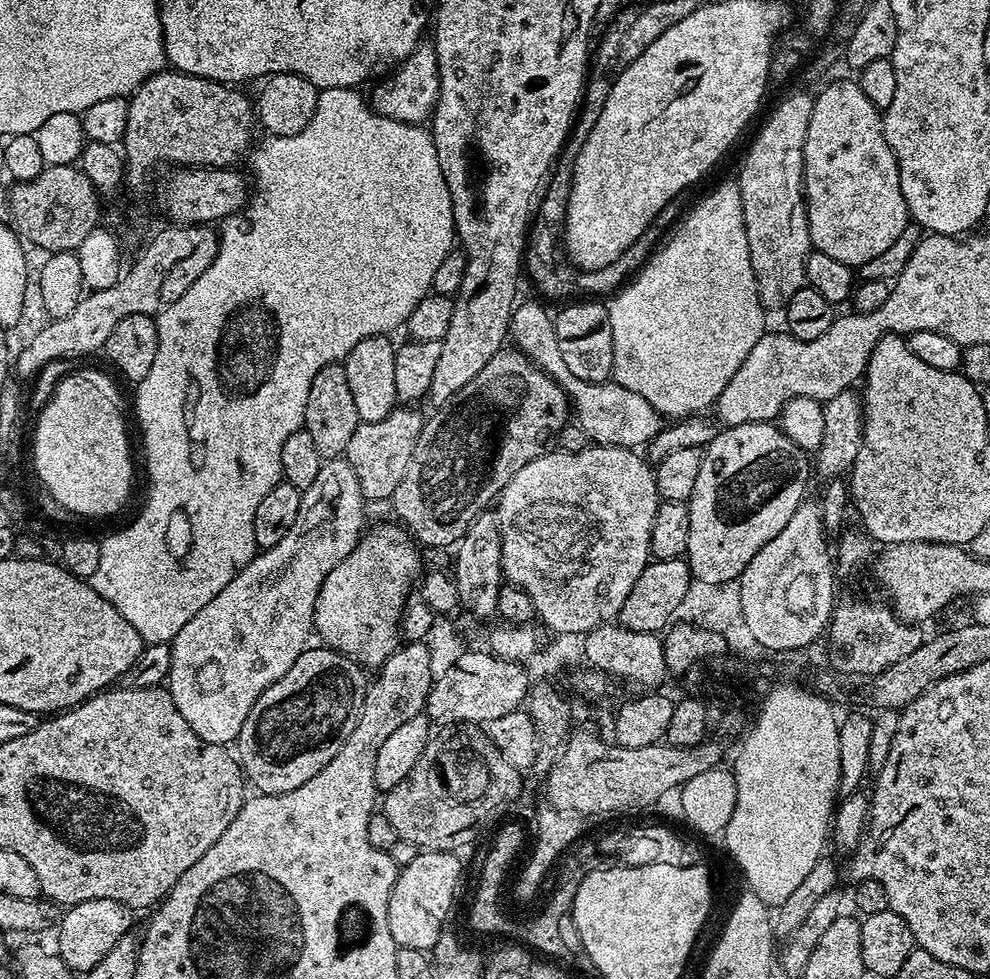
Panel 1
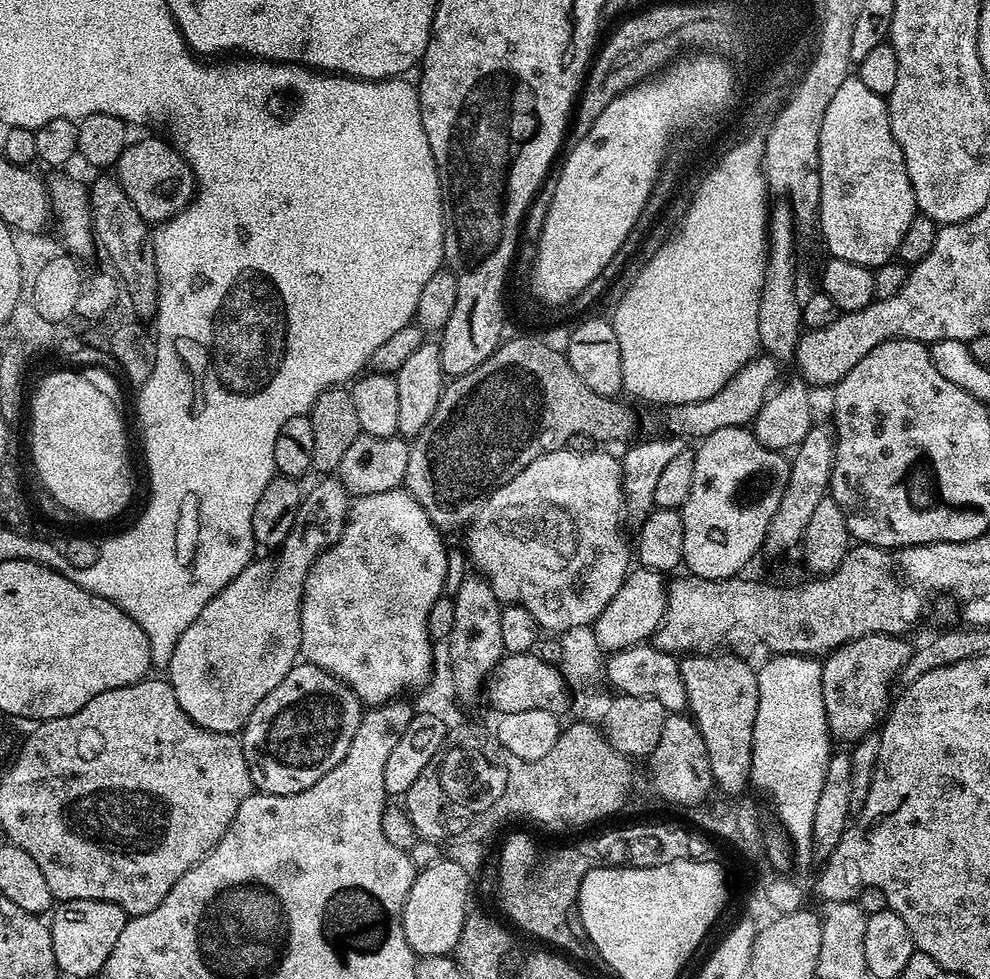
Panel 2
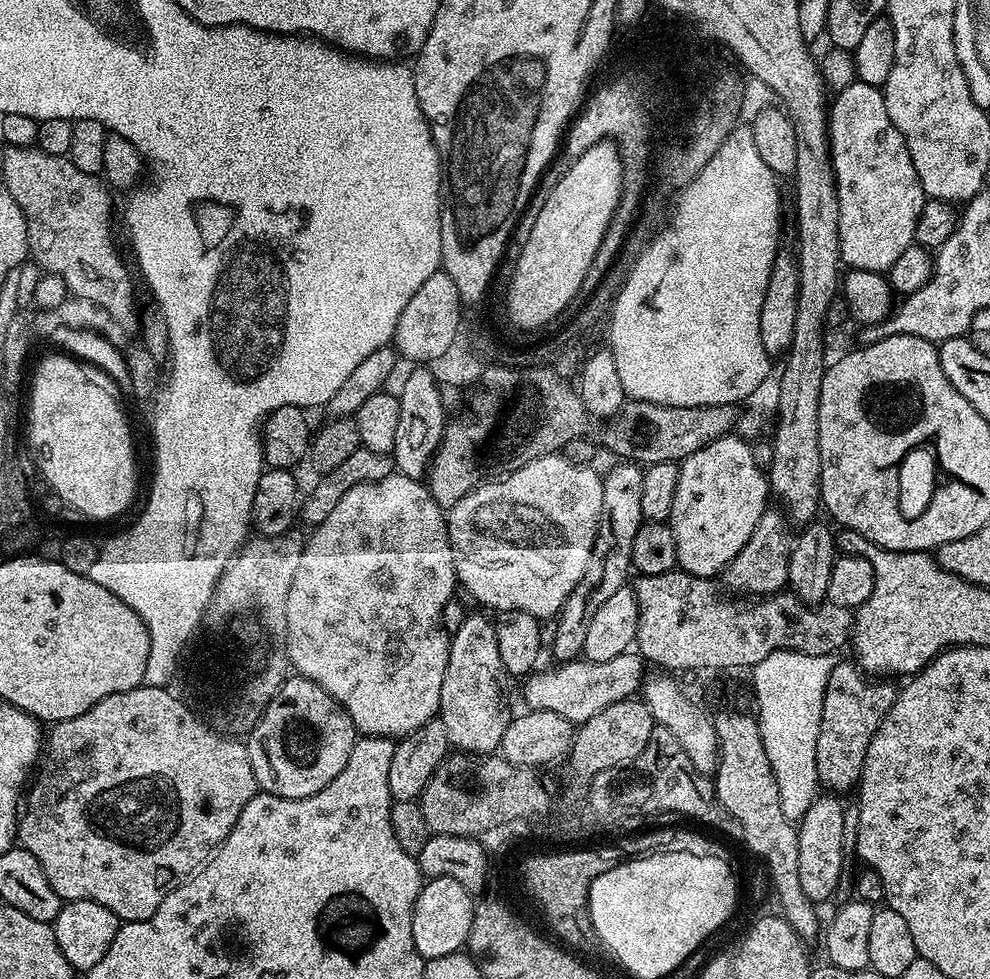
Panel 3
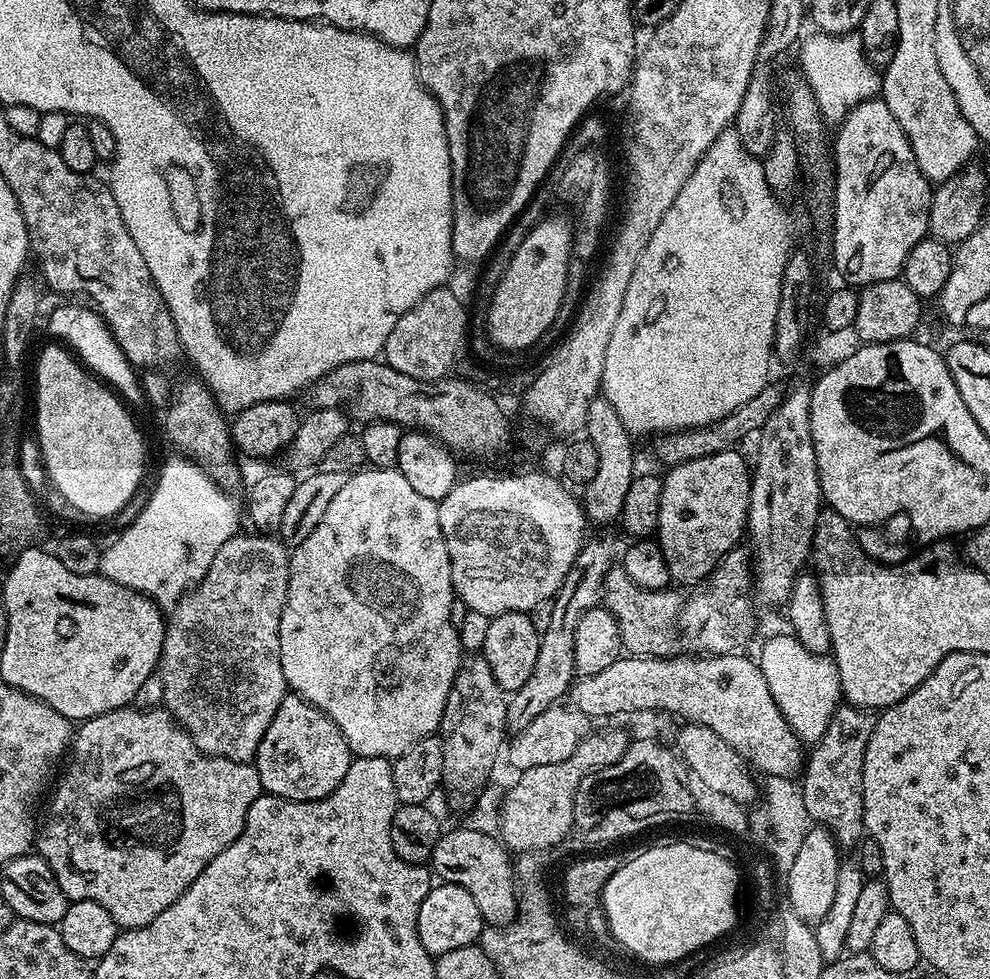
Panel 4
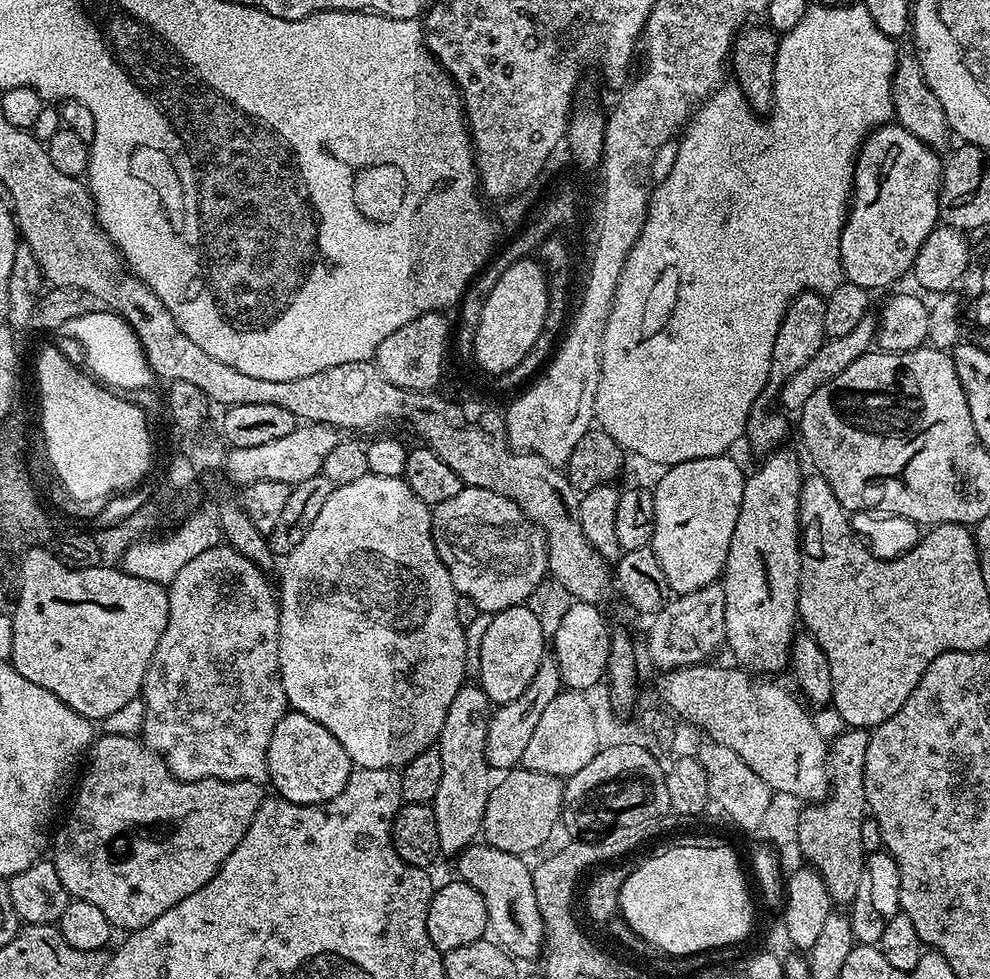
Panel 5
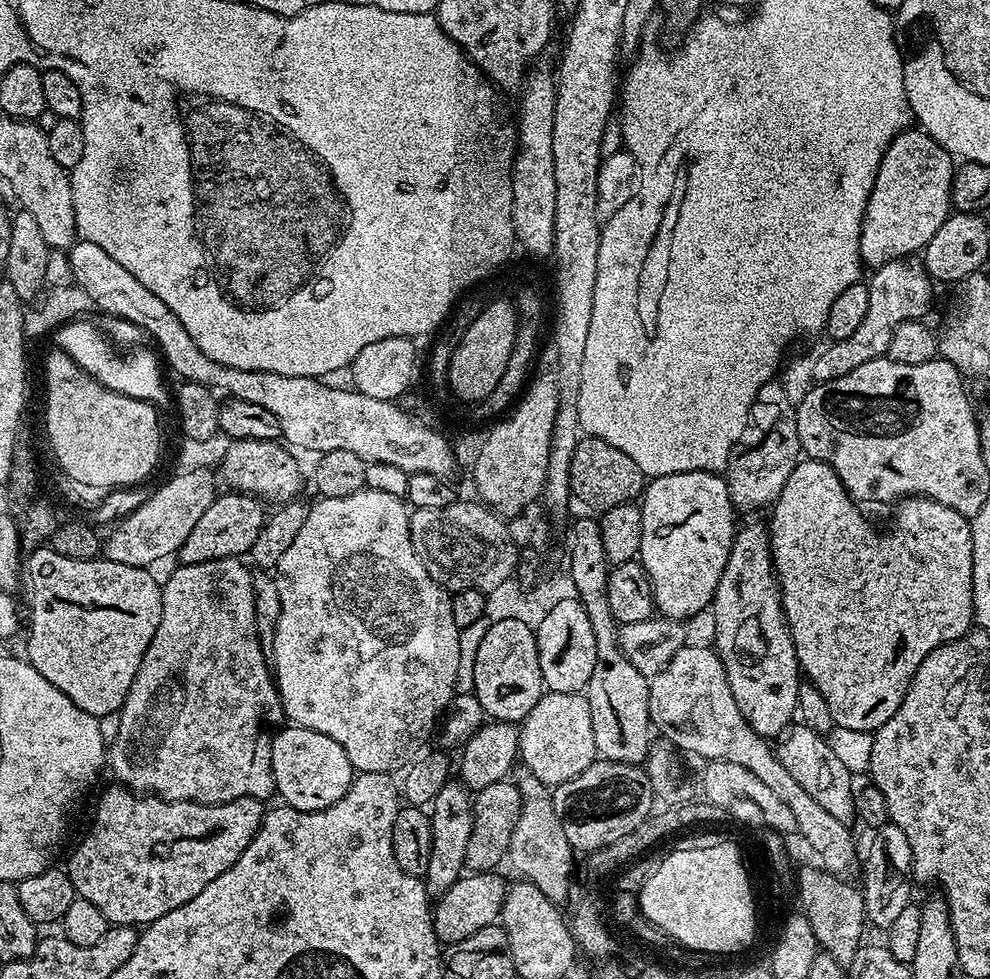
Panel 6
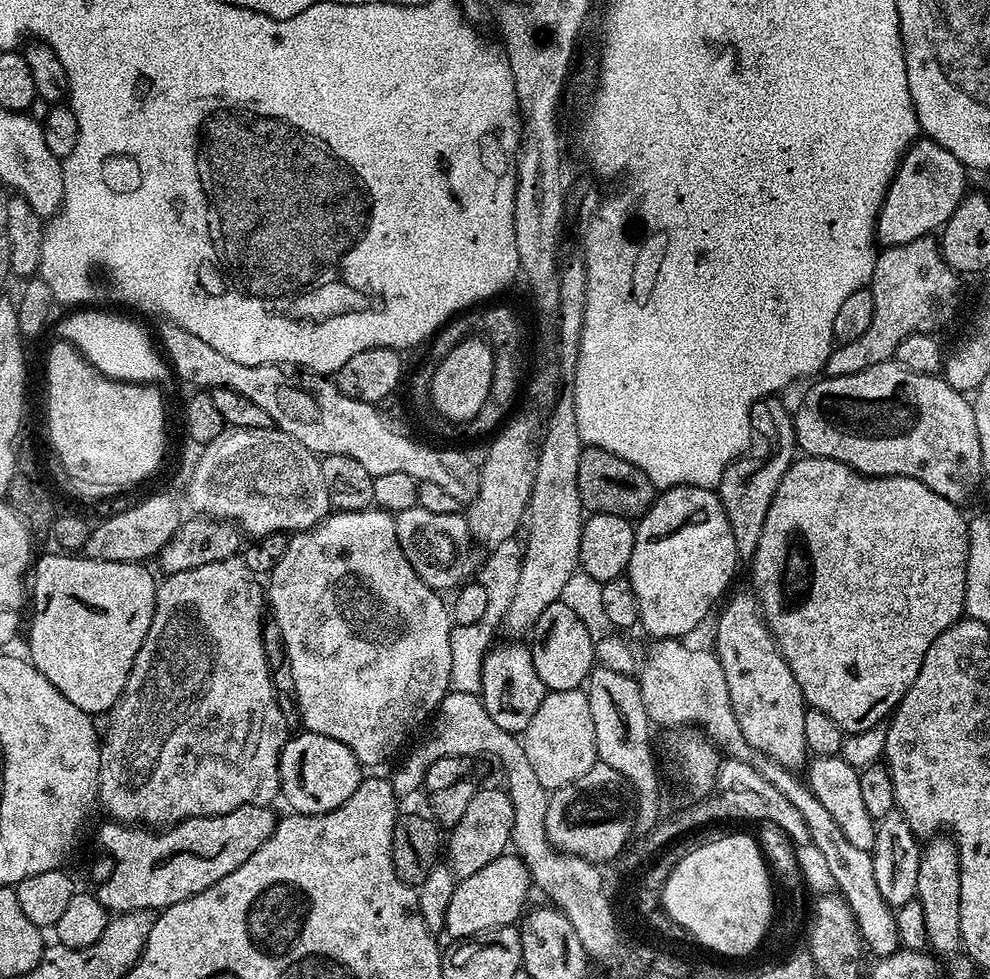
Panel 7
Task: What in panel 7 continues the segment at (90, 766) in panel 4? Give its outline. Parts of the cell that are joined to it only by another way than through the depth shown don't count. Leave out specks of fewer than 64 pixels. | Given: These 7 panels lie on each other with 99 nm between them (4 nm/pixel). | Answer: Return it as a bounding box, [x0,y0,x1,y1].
[94,804,278,914]

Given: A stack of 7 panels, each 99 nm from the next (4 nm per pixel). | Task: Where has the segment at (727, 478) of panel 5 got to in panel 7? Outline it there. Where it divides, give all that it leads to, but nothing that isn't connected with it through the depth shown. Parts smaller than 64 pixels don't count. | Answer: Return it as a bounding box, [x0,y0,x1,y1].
[626,484,738,638]

